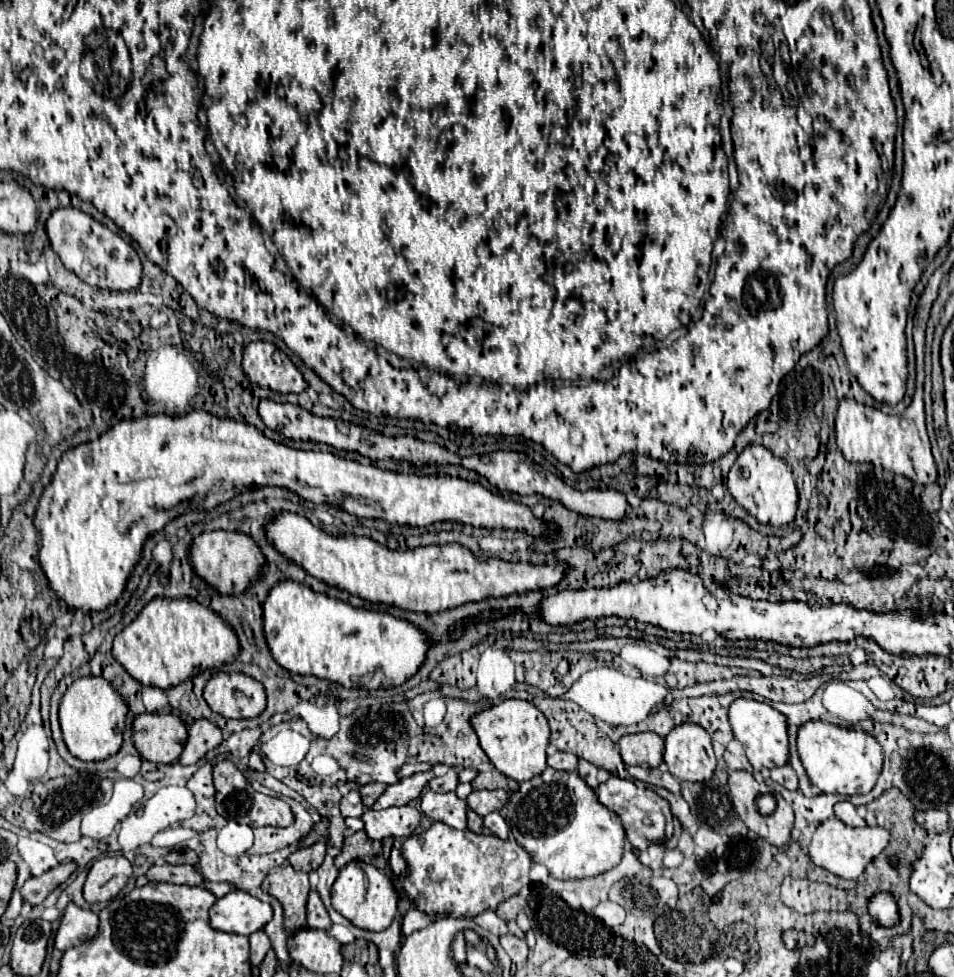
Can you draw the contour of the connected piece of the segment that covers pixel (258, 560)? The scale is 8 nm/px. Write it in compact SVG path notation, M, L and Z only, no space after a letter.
M214 530L214 532L202 532L192 540L188 548L188 562L192 572L204 582L208 582L220 594L240 594L260 574L264 556L260 554L260 548L252 542L252 538L240 532Z

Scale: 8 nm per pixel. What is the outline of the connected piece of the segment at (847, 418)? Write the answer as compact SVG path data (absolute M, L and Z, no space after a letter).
M918 392L906 408L906 424L900 416L890 416L876 408L868 408L854 398L842 398L835 417L835 438L844 458L850 462L872 462L918 484L932 484L936 480L936 464L924 424L922 392Z

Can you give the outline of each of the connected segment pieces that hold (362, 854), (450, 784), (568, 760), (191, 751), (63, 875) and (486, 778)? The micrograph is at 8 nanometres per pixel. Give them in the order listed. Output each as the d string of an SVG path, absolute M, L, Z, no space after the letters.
M364 830L348 834L344 840L344 846L342 846L342 854L336 856L336 866L344 868L352 860L362 860L366 864L376 866L378 870L384 870L386 858L382 854L382 842L368 838L368 834Z
M450 768L444 776L440 778L432 778L428 784L432 790L436 792L452 792L458 786L458 772L454 768Z
M558 750L556 754L547 756L547 765L552 766L554 770L572 772L576 770L578 758L569 752Z
M206 718L196 720L188 728L188 740L180 754L180 764L182 766L196 764L206 752L216 748L220 742L222 742L222 730L216 724L208 722Z
M64 862L58 864L56 868L44 872L42 876L32 876L26 880L26 884L20 888L20 896L26 904L30 906L38 906L44 902L44 898L64 880L68 880L68 876L76 870L76 864L72 862Z
M488 770L488 772L480 772L474 780L472 780L472 786L474 788L488 788L488 790L498 790L498 788L504 788L504 790L510 790L510 792L516 792L518 790L518 782L514 782L512 778L504 776L502 772L498 770Z

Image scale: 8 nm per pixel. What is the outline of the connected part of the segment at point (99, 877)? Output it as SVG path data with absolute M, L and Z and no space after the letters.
M124 856L98 858L84 884L84 900L88 904L112 900L128 882L132 866Z

